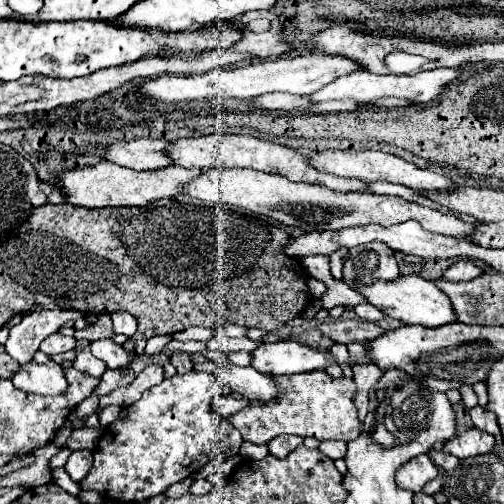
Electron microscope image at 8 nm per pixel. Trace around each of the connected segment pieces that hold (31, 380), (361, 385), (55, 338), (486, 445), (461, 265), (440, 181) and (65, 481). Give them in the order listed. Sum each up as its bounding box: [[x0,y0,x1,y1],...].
[[12,362,66,394],[352,360,382,420],[40,332,74,354],[442,430,494,458],[442,260,482,282],[304,150,454,190],[52,468,80,496]]

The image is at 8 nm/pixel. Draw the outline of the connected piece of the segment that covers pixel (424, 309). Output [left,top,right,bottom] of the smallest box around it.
[354,276,456,328]

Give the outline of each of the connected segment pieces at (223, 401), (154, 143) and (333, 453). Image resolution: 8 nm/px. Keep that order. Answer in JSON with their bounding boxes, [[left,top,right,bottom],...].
[[212,396,248,418],[102,138,172,170],[318,440,346,460]]

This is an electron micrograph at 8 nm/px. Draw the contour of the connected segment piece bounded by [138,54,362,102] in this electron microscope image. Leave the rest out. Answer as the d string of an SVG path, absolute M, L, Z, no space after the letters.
M302 54L290 58L272 58L266 62L256 62L248 66L236 68L216 68L204 74L190 76L160 76L150 82L144 82L138 92L142 96L150 96L154 100L164 102L180 102L180 100L204 100L204 98L254 98L270 92L292 92L300 96L308 96L338 76L348 72L362 70L356 60L348 60L348 56L328 56L328 54Z

